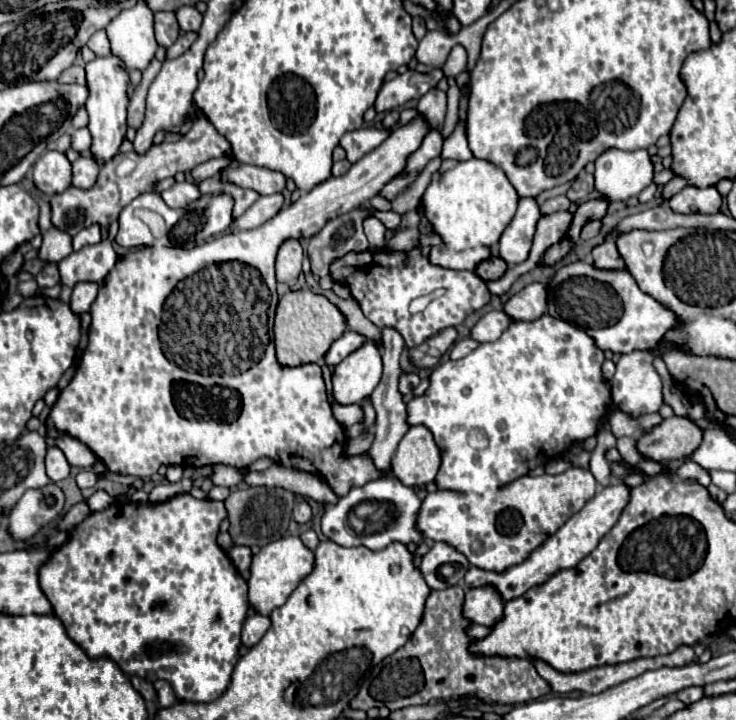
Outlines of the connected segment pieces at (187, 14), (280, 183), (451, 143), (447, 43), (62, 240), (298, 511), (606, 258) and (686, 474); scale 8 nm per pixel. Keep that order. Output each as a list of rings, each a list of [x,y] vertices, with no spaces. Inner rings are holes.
[[[181,7],[177,11],[177,21],[183,31],[199,31],[203,15],[195,7]]]
[[[239,165],[237,169],[225,169],[223,177],[239,187],[253,189],[259,195],[279,193],[287,185],[287,179],[283,173],[265,169],[265,167],[255,167],[255,165]]]
[[[457,123],[455,131],[451,133],[451,137],[443,143],[443,159],[471,159],[473,153],[467,145],[467,135],[465,135],[465,125]]]
[[[427,31],[427,35],[419,41],[419,49],[417,49],[417,61],[429,67],[443,67],[449,51],[453,49],[455,39],[453,35],[447,35],[445,31]]]
[[[49,229],[43,233],[43,245],[39,249],[41,259],[61,261],[71,253],[71,237],[69,233],[61,233],[61,229]]]
[[[305,499],[297,501],[297,505],[293,509],[293,517],[295,517],[297,523],[307,523],[311,519],[311,507],[309,507],[309,503]]]
[[[613,239],[601,243],[593,249],[593,261],[595,261],[595,267],[599,267],[599,269],[625,269],[625,263],[623,263]]]
[[[685,461],[683,465],[679,465],[675,469],[675,475],[683,481],[695,481],[695,483],[701,483],[703,487],[709,487],[711,483],[711,475],[707,469],[703,469],[701,465],[693,463],[693,461]]]

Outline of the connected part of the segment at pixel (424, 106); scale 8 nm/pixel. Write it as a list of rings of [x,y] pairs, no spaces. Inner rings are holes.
[[[429,89],[417,103],[417,111],[421,117],[427,119],[427,123],[433,129],[441,129],[445,119],[445,107],[447,107],[447,95],[441,89]]]

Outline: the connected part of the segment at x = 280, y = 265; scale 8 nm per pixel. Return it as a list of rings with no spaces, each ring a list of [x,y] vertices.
[[[297,239],[283,241],[279,251],[277,251],[277,261],[275,261],[275,271],[277,271],[277,281],[289,283],[299,277],[301,273],[301,263],[303,263],[303,247]]]

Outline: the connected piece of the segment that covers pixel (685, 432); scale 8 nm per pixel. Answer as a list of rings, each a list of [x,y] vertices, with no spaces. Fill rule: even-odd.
[[[669,417],[637,439],[637,451],[651,461],[687,459],[701,445],[703,431],[685,417]]]

